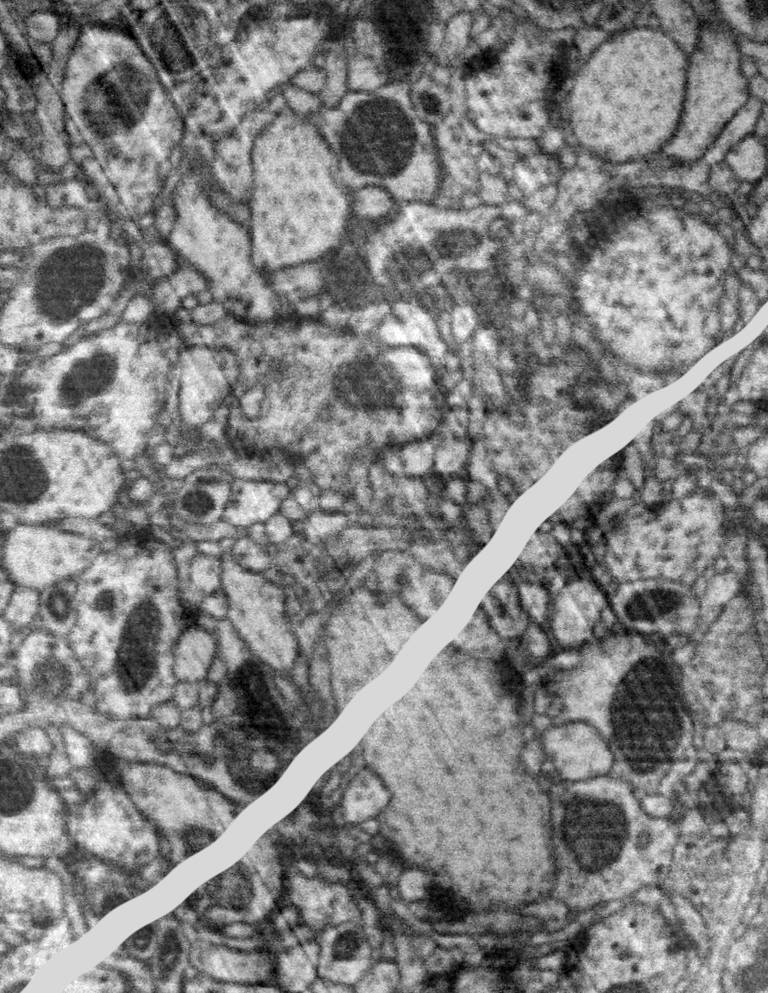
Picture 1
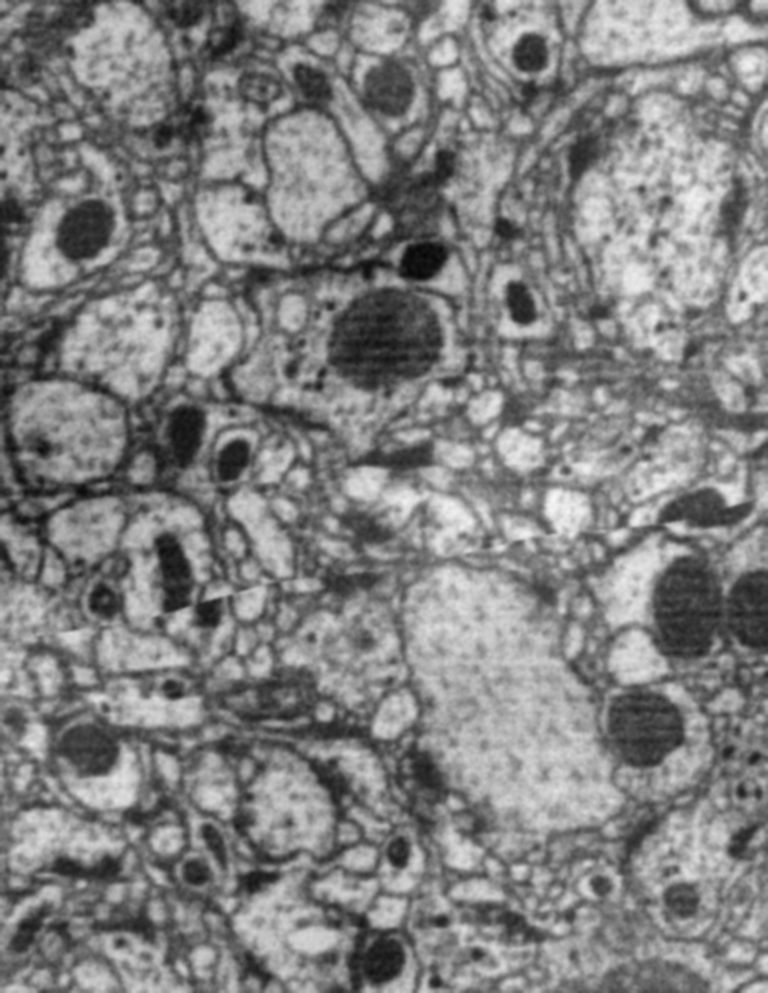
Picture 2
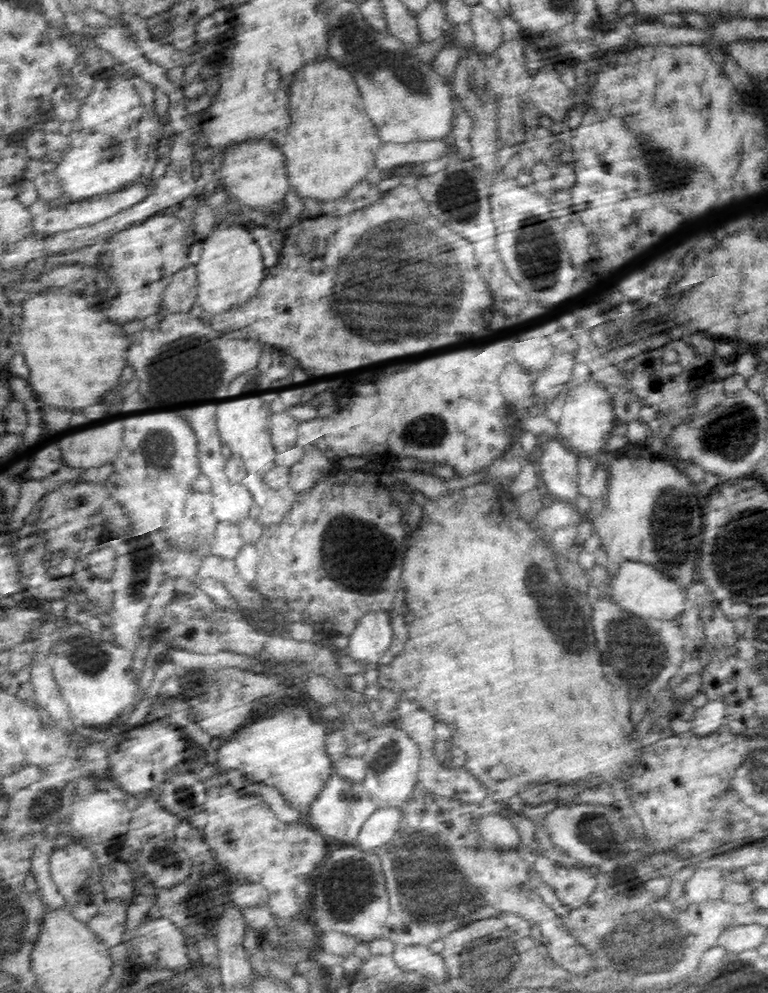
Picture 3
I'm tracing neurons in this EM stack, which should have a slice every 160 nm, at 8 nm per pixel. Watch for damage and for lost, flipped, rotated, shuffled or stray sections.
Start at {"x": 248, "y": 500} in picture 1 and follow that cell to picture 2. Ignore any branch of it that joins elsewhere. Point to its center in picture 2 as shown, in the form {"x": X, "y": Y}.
{"x": 278, "y": 453}

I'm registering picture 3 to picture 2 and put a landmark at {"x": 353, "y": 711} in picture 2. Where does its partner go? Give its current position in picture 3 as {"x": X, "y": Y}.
{"x": 340, "y": 629}

